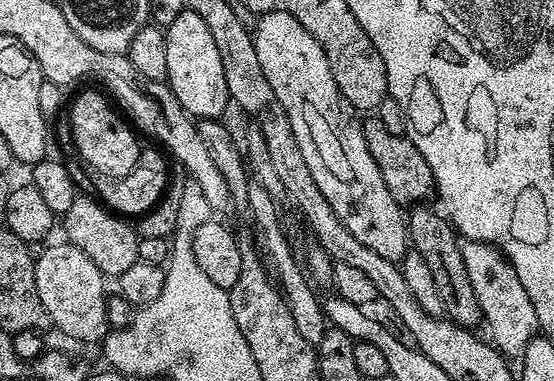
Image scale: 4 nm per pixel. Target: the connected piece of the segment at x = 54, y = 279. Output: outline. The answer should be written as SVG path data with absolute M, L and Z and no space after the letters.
M70 243L63 245L48 244L43 254L35 257L35 282L37 295L41 295L41 303L45 303L45 311L51 316L51 325L59 328L67 337L75 341L102 342L109 332L107 324L107 298L109 290L103 286L105 274L99 270L97 263L85 255L77 246Z

